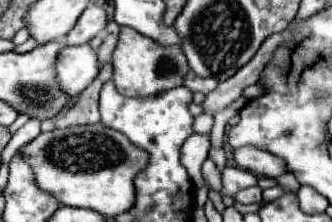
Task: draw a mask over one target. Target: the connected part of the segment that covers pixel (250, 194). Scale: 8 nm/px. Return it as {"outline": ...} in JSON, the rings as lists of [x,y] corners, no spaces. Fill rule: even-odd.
{"outline":[[[258,186],[244,188],[234,196],[234,200],[240,204],[260,204],[262,202],[262,190]]]}

